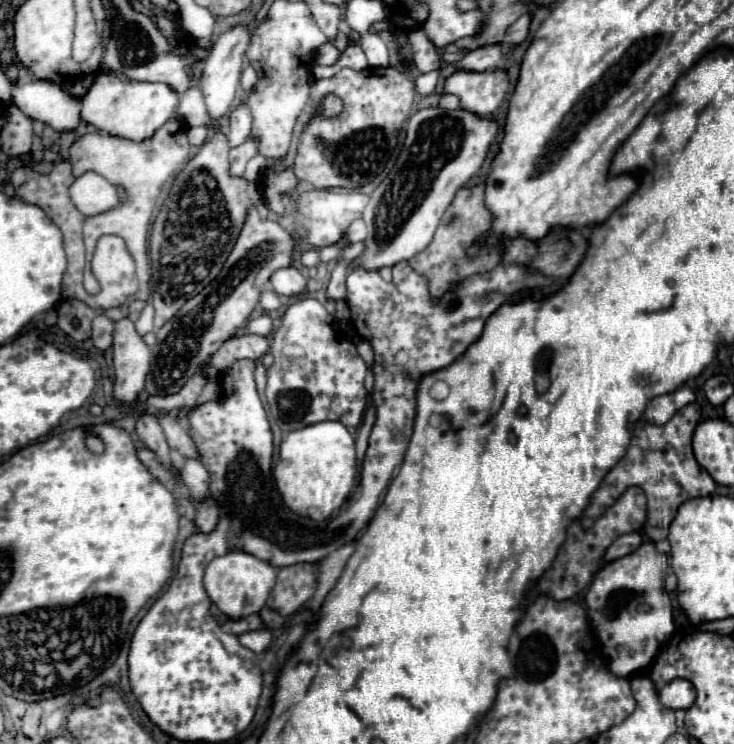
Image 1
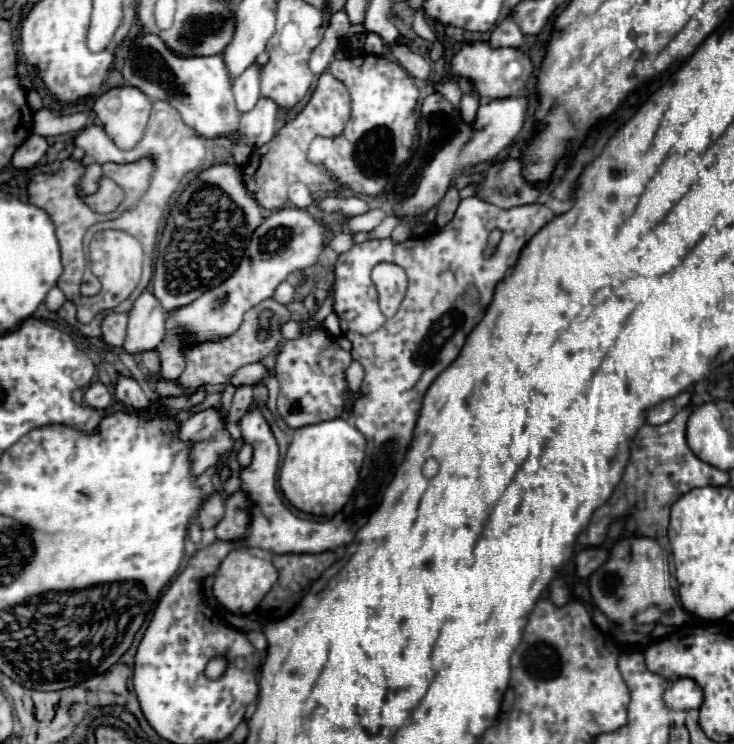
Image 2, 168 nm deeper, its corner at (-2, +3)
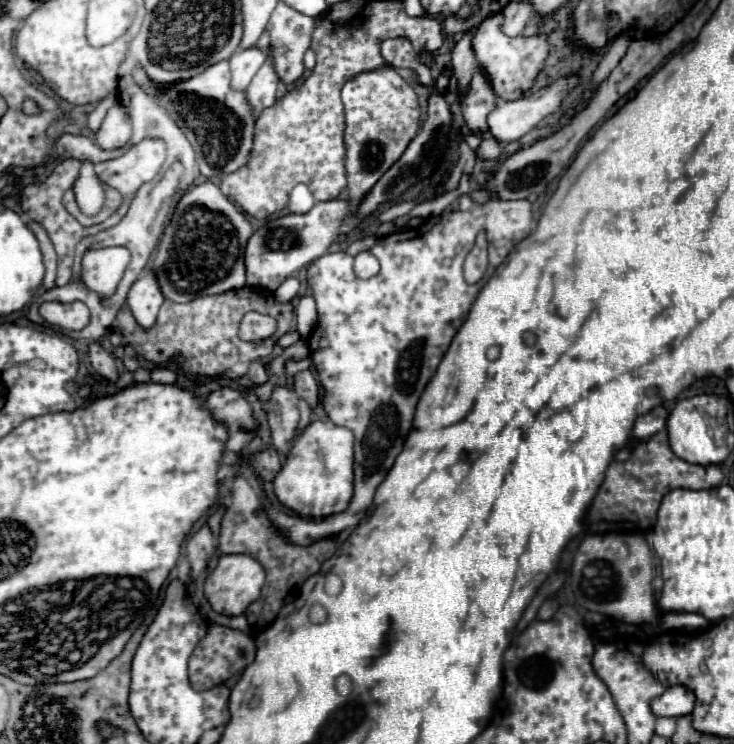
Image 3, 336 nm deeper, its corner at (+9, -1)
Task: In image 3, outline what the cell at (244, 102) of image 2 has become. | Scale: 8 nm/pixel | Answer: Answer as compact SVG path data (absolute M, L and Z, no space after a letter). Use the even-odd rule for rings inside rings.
M252 46L246 50L238 50L232 58L230 58L230 68L232 68L232 88L236 90L246 90L250 80L254 78L254 74L258 72L258 68L264 64L266 54Z

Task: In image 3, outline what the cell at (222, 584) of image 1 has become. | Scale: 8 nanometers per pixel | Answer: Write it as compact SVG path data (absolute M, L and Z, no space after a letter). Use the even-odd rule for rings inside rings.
M228 554L228 556L220 556L218 566L210 572L208 580L206 580L206 600L210 602L212 610L224 616L240 616L244 614L244 610L258 600L260 590L264 586L264 568L250 556L244 554Z

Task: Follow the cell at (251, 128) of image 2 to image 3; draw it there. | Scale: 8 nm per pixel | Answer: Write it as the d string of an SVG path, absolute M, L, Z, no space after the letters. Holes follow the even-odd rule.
M268 54L266 62L256 72L256 76L252 78L252 84L246 90L248 102L254 108L254 118L258 118L264 108L268 108L276 102L276 88L278 88L278 74L274 70L272 56Z

